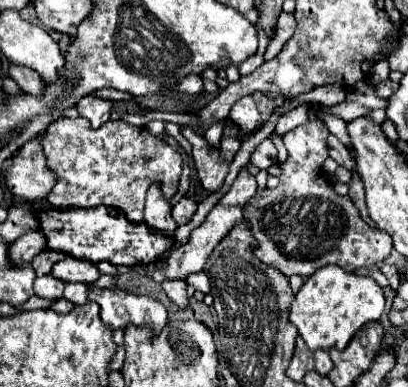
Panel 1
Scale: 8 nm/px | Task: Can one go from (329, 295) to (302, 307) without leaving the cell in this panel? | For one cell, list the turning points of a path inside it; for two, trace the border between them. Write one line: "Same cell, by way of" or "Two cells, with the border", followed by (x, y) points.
Same cell, by way of (317, 306)

